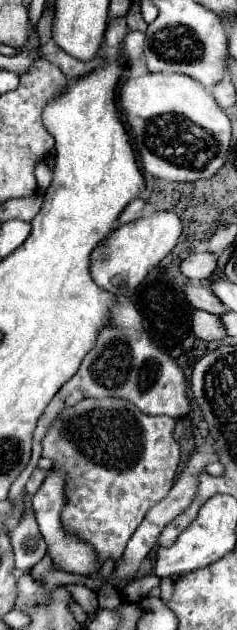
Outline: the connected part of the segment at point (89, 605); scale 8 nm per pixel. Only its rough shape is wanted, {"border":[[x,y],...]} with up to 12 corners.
{"border":[[68,584],[66,590],[88,612],[98,610],[96,592]]}

